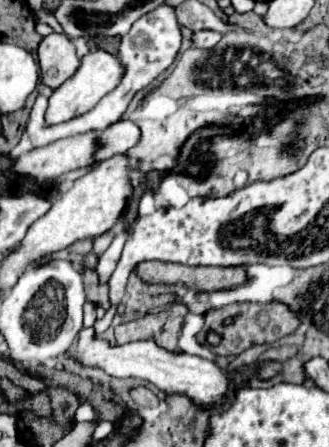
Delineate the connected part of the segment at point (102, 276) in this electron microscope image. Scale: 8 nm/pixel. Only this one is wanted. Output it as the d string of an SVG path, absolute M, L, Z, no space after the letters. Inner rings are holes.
M118 230L116 236L114 236L114 240L112 240L112 244L110 244L110 248L100 256L96 272L98 272L98 280L102 284L106 284L110 280L110 276L112 276L112 272L116 268L116 262L118 262L120 254L122 254L124 242L126 242L126 230Z

